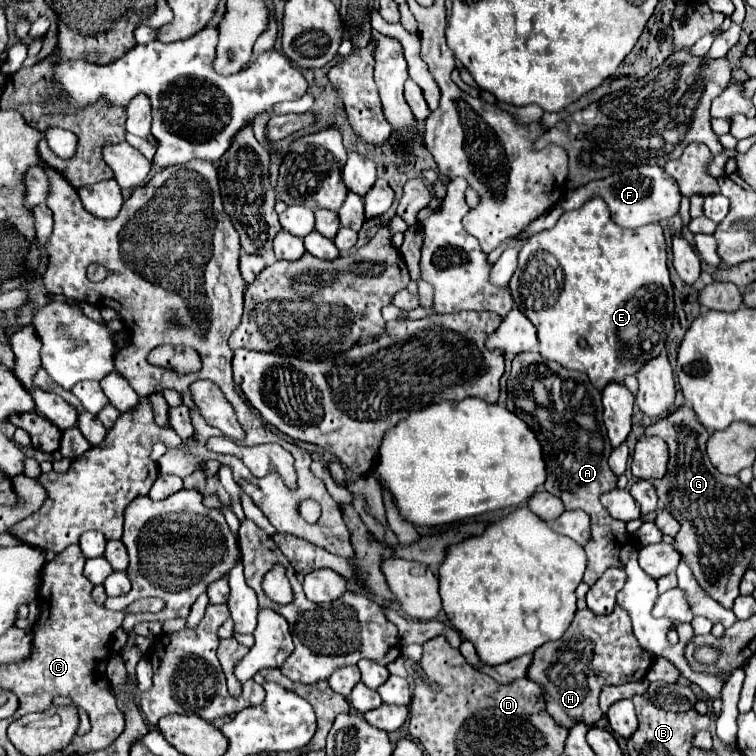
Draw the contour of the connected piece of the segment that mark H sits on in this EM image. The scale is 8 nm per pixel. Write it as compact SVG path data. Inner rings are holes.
M616 606L608 616L594 616L586 608L576 612L564 638L546 642L534 652L526 676L536 684L542 684L548 714L570 730L578 722L594 726L602 718L598 694L604 684L626 684L632 682L634 676L646 676L652 660L654 654L638 644L630 618L622 608Z

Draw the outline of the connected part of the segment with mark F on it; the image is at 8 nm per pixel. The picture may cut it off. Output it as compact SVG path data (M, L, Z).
M636 166L636 168L630 168L626 172L618 172L614 176L604 178L604 180L594 180L594 182L588 182L586 186L582 186L582 188L566 192L562 196L560 206L564 210L580 208L594 194L600 196L608 204L614 222L620 224L622 228L638 228L638 226L644 226L644 224L668 220L678 212L680 200L682 200L678 182L674 178L666 176L664 168L660 168L660 166Z

